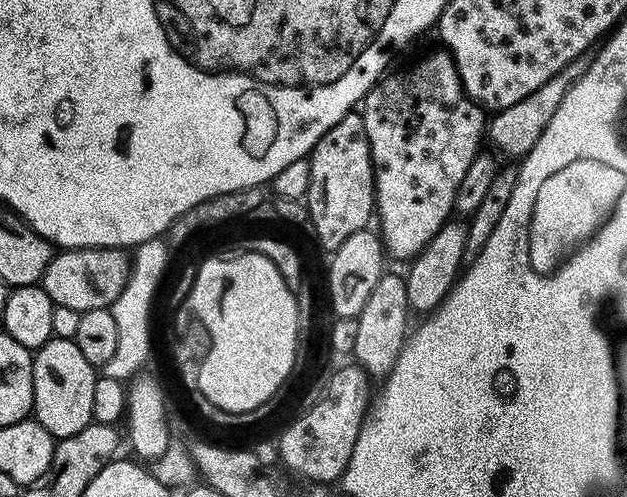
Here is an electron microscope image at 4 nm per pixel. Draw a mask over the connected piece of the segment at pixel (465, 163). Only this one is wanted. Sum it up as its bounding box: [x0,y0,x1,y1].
[360,50,488,262]

